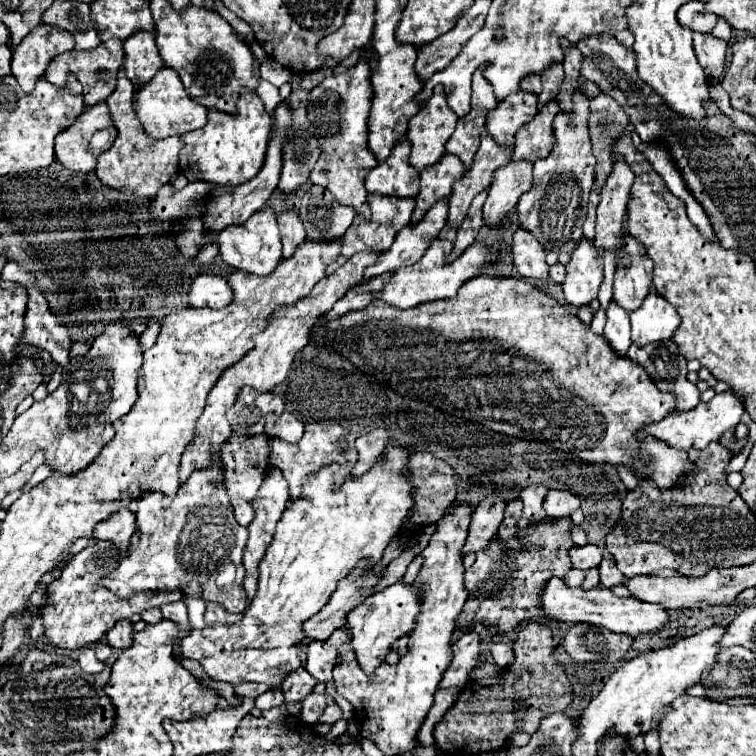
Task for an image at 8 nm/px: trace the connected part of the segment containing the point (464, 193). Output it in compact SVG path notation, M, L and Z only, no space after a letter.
M485 131L481 133L481 147L475 155L473 165L469 171L465 171L461 181L457 181L453 197L449 197L447 225L453 229L461 227L461 221L465 219L473 197L491 187L493 173L511 161L511 151L513 149L501 149Z

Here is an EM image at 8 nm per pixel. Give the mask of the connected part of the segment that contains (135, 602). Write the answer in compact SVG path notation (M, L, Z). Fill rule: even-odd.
M97 541L95 545L73 555L73 559L63 567L61 577L47 587L47 605L39 607L39 617L43 619L45 627L45 643L59 649L91 647L99 639L103 639L119 619L127 619L135 613L143 613L145 609L161 607L163 603L183 599L181 593L137 593L129 599L117 599L115 593L109 593L109 589L101 589L97 585L101 577L111 573L117 561L117 549L105 541Z

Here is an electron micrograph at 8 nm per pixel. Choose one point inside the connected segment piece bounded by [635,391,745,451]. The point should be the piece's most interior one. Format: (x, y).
(695, 430)

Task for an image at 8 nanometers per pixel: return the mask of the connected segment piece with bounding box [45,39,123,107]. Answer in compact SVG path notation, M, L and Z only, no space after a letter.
M111 39L103 45L99 45L97 49L89 51L89 53L81 53L81 51L73 51L73 53L63 53L61 57L57 57L57 61L51 61L47 73L45 73L45 79L49 83L53 83L55 87L59 89L65 89L65 83L67 83L67 75L73 73L77 77L77 81L83 85L83 97L85 97L85 103L89 107L105 101L115 85L117 85L117 71L123 63L123 43L117 41L117 39Z

